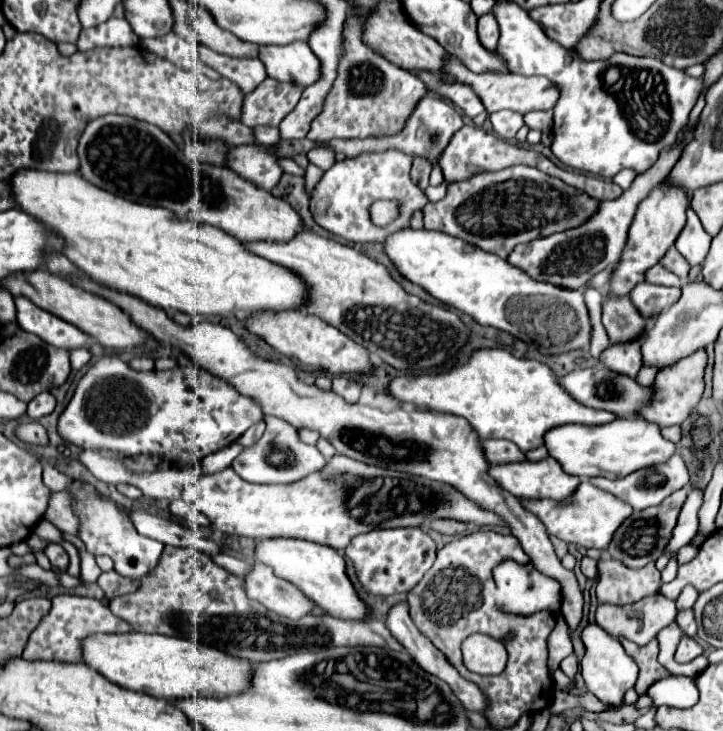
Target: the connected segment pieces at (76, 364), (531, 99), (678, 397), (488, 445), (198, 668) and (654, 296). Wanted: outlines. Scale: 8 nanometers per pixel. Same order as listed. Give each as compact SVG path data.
M74 349L70 351L70 365L74 371L82 369L90 361L90 351L88 349Z
M448 55L444 61L444 71L446 75L454 77L456 81L470 85L472 91L480 97L480 101L484 101L484 107L488 113L496 113L502 109L508 111L516 111L520 115L526 115L530 111L544 111L544 109L554 109L556 105L556 97L560 93L556 93L556 87L546 79L546 77L524 77L524 75L516 75L516 73L500 73L500 71L486 71L486 73L474 73L470 71L458 57Z
M698 351L692 357L686 357L684 361L676 363L674 367L670 365L668 369L662 369L656 375L656 381L652 385L654 395L652 401L648 405L644 405L644 409L640 409L640 419L656 423L658 427L668 427L668 425L680 425L684 421L684 417L688 417L688 413L696 407L696 401L700 401L702 391L704 391L704 367L706 367L706 351Z
M480 439L480 445L484 449L484 457L488 463L498 465L498 463L514 463L514 461L524 461L524 453L512 445L512 441L504 439Z
M94 633L82 641L84 663L108 681L130 691L142 691L160 699L184 697L228 697L248 685L252 665L228 657L218 649L180 637L148 633Z
M644 283L632 291L630 299L636 305L636 309L642 313L642 317L652 321L662 311L672 307L680 299L680 295L682 295L682 291L678 287L662 287L662 285Z

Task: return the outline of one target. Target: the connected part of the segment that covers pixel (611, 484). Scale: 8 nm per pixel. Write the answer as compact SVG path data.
M672 455L666 463L660 463L660 465L652 465L652 467L646 467L646 469L638 469L622 479L602 479L602 477L596 477L596 479L590 479L592 485L596 485L598 489L602 491L608 491L612 493L614 497L618 497L620 501L624 503L630 503L634 511L642 511L646 507L652 507L652 505L660 505L668 495L672 495L674 491L682 489L684 485L688 485L688 471L684 469L684 461L680 461L680 457Z

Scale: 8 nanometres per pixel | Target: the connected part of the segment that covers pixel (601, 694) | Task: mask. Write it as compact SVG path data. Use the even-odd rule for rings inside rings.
M588 623L582 629L580 639L584 645L584 657L580 659L580 669L582 669L586 689L606 705L618 705L626 689L632 689L636 683L636 677L638 677L636 661L628 657L628 653L620 645L620 641L616 641L616 637L612 637L610 633L604 633L604 629L596 623Z

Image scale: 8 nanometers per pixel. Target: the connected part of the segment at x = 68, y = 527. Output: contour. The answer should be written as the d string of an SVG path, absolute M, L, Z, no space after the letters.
M66 491L53 492L50 497L50 507L44 513L44 519L48 519L52 525L56 525L62 533L76 535L78 533L78 517L72 509L72 495Z

